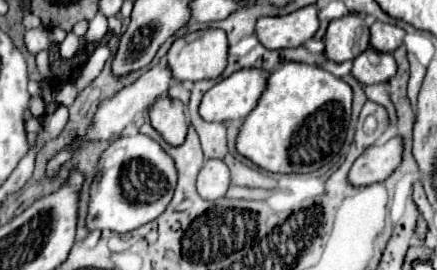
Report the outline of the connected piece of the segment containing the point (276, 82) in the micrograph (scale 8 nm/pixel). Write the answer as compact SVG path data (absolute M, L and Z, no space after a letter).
M283 61L275 71L269 73L267 87L261 93L259 103L245 117L243 127L237 135L237 151L269 173L317 171L341 151L341 145L345 141L345 133L351 121L351 99L353 99L351 87L343 79L325 71L323 67L297 63L297 61Z

